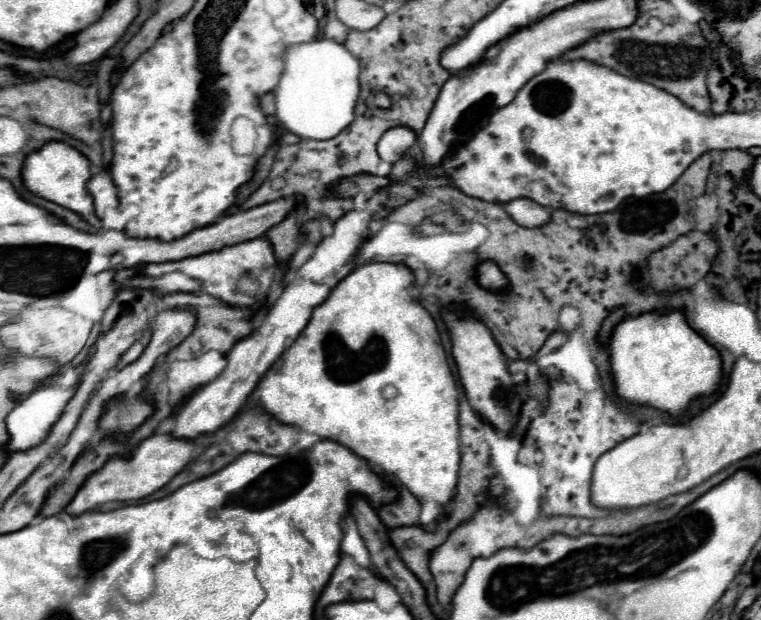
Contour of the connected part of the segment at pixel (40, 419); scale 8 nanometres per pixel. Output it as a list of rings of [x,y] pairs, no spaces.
[[[54,382],[52,386],[44,386],[44,388],[38,388],[36,392],[32,392],[26,400],[22,400],[6,418],[6,424],[8,424],[8,432],[10,432],[10,442],[6,446],[8,452],[16,452],[16,450],[28,450],[36,444],[40,444],[52,424],[58,420],[60,412],[64,410],[64,406],[68,404],[68,400],[72,398],[74,394],[74,388],[66,388],[66,386],[60,386],[58,382]]]

